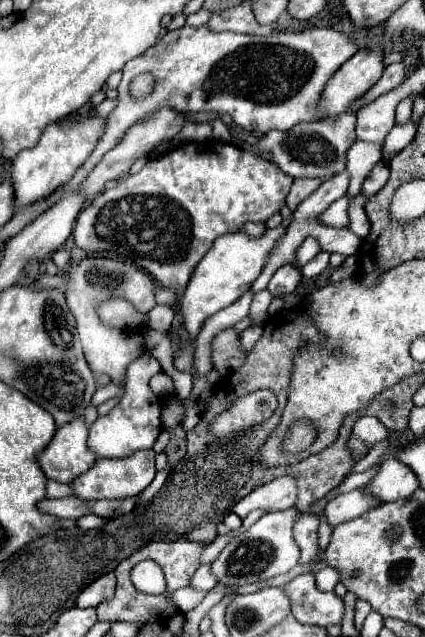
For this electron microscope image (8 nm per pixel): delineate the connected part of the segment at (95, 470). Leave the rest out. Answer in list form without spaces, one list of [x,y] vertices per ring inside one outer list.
[[[137,450],[135,454],[127,458],[99,458],[95,466],[73,480],[75,496],[87,498],[87,500],[99,500],[99,498],[113,498],[123,500],[141,494],[155,478],[155,452],[153,450]]]

